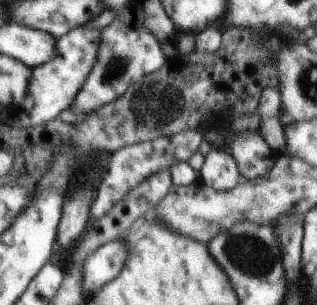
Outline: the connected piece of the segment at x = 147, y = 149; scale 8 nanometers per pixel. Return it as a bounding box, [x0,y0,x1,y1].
[91,129,204,219]

